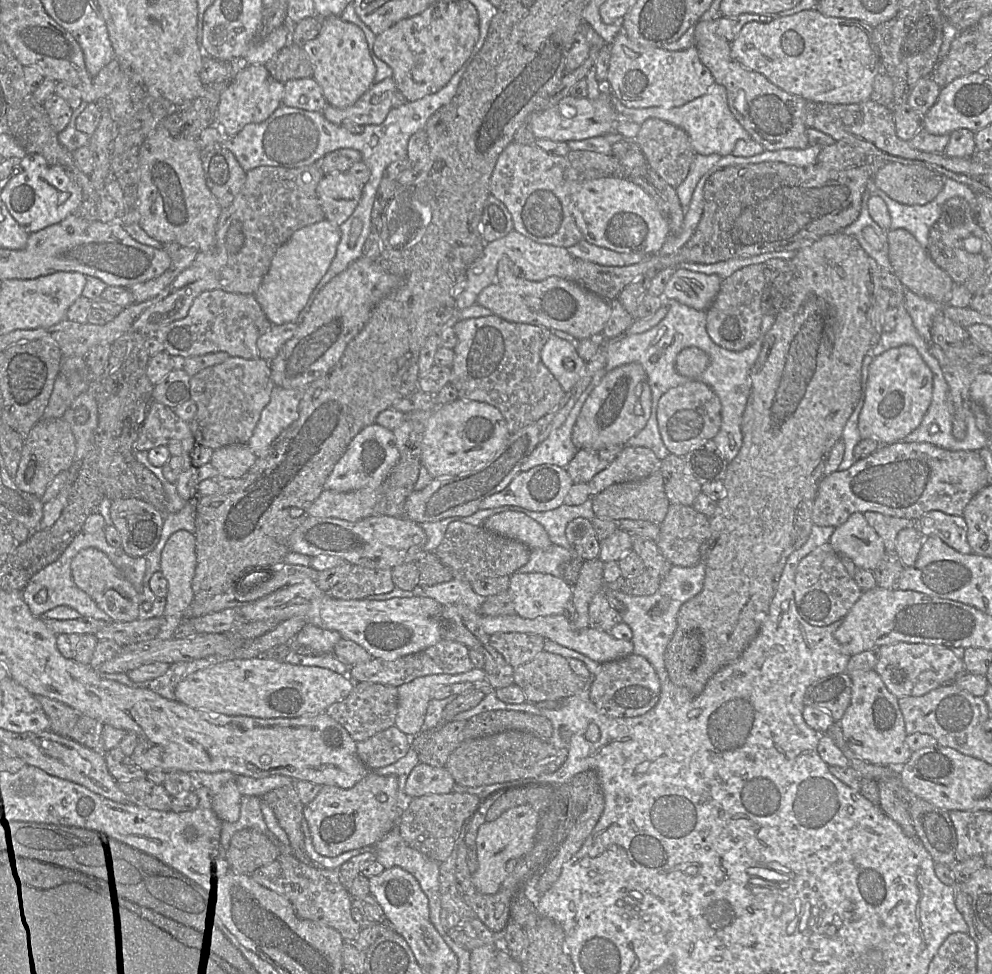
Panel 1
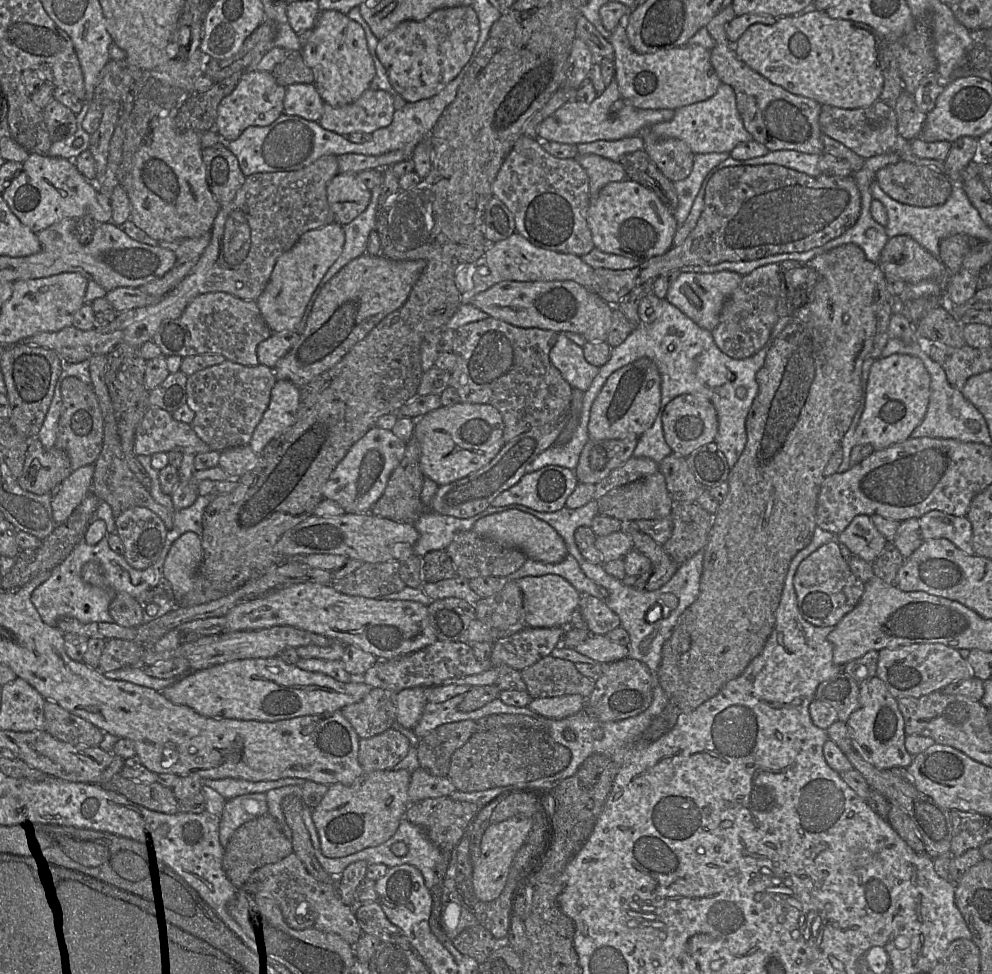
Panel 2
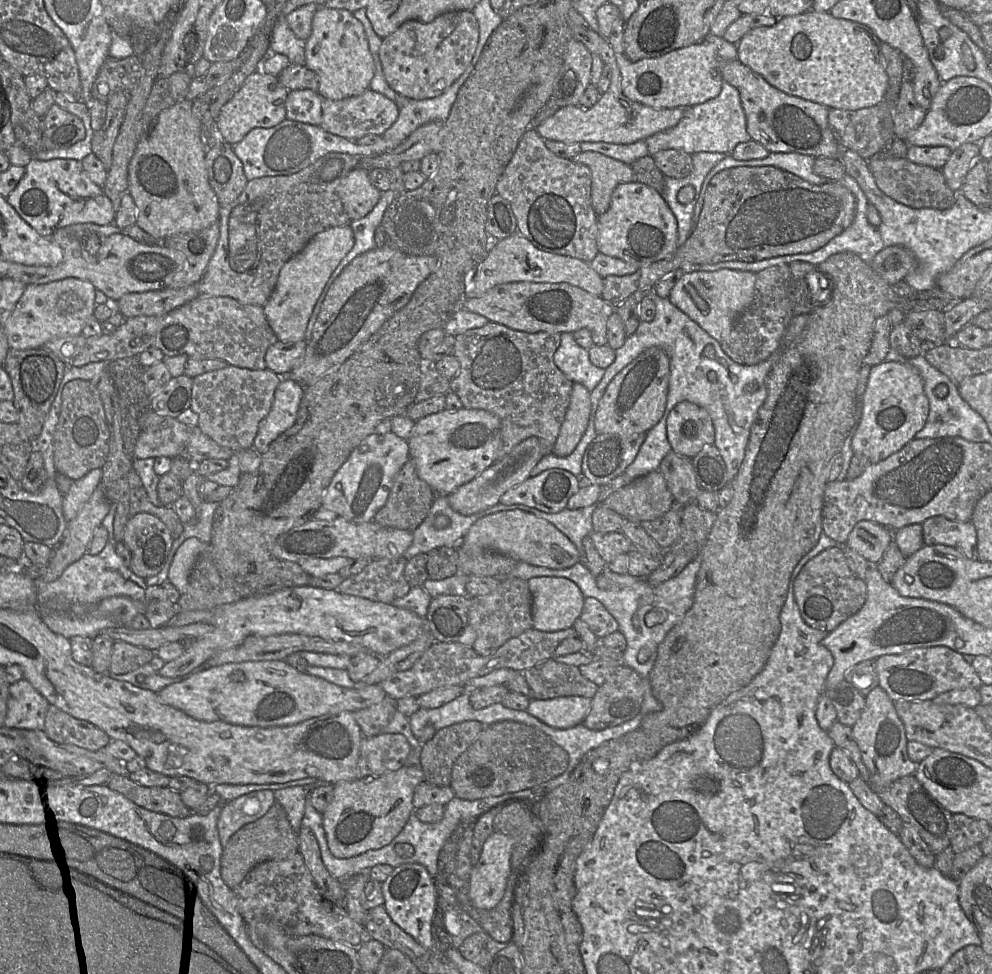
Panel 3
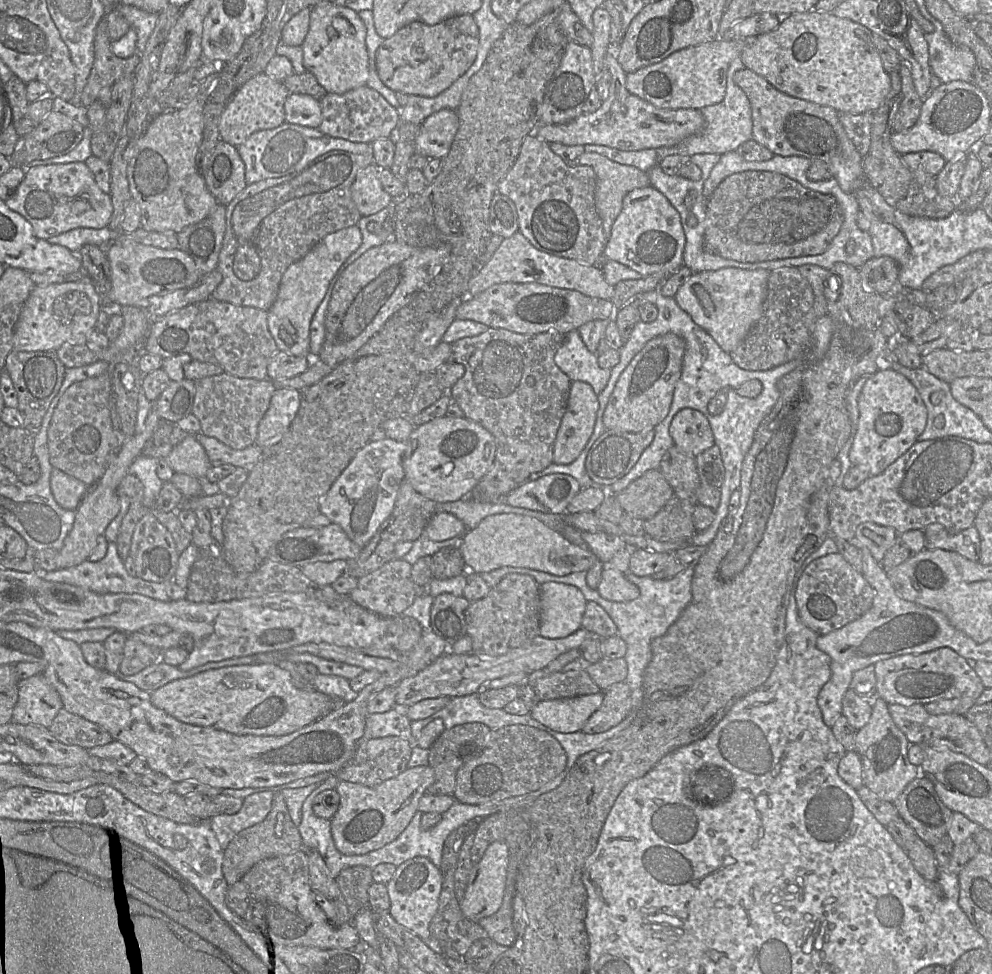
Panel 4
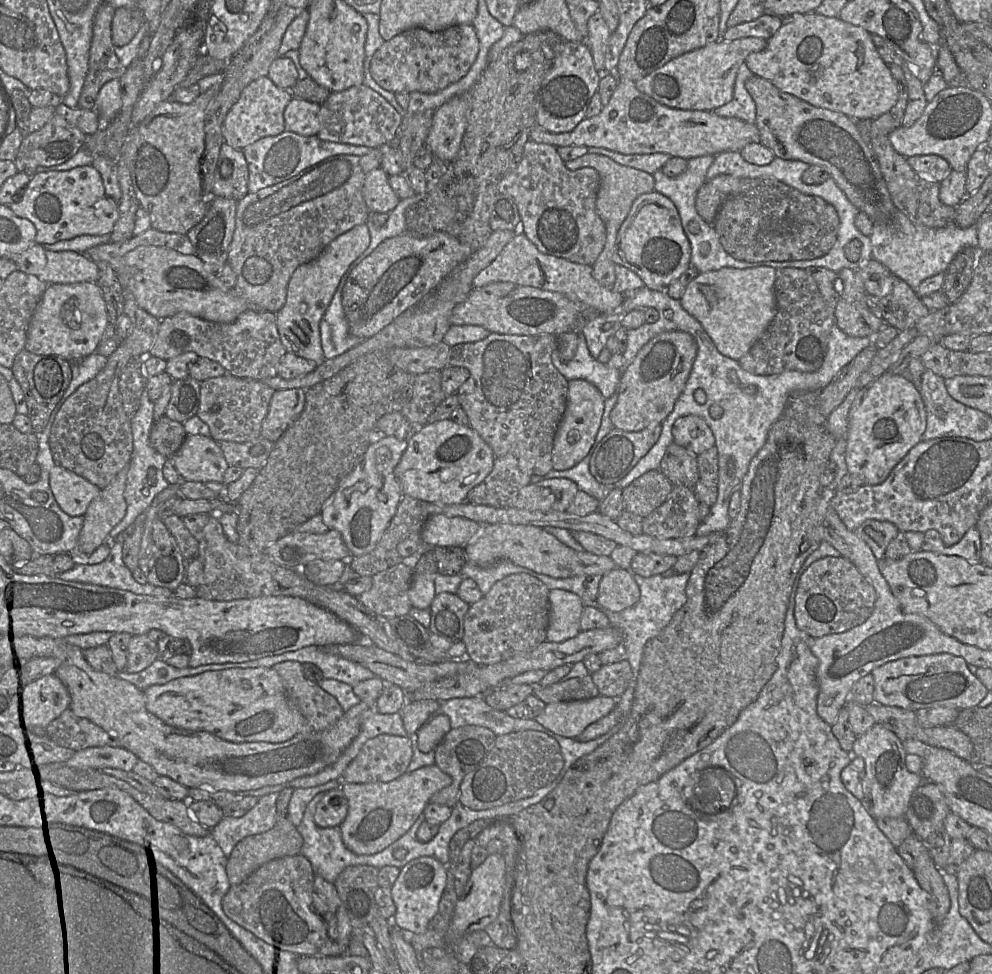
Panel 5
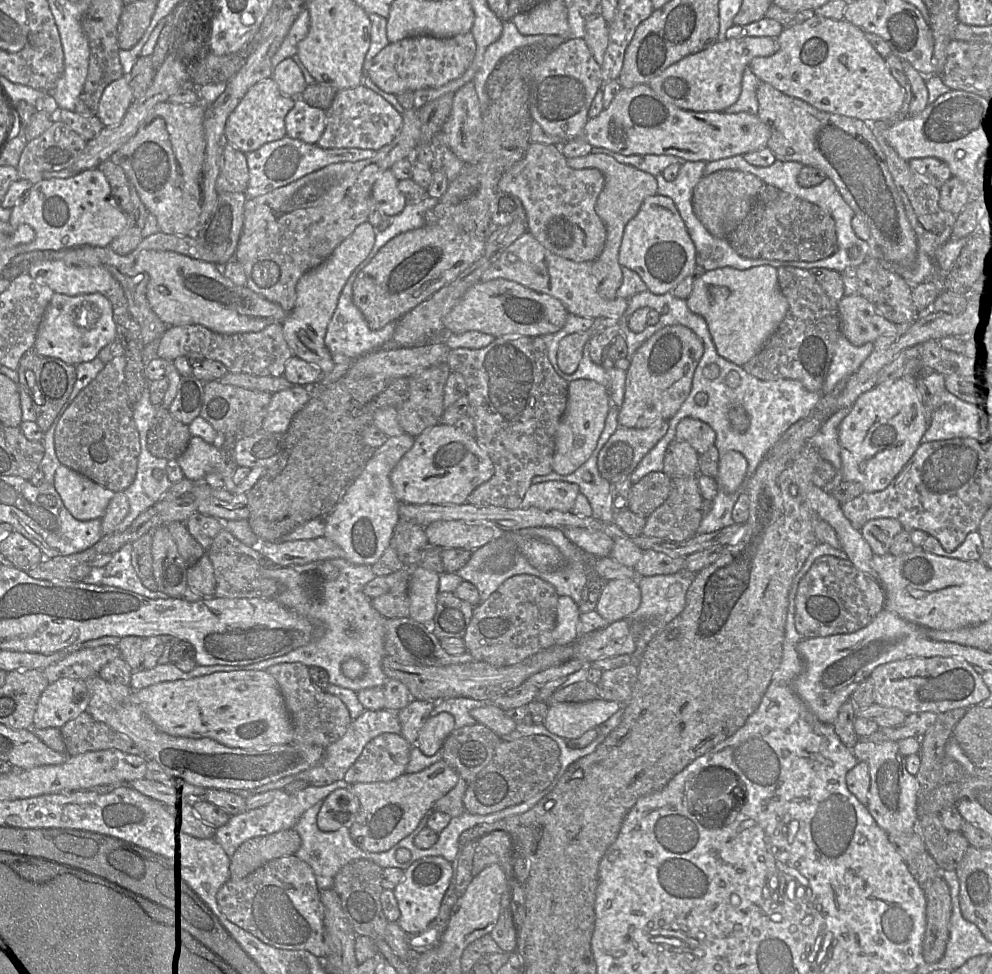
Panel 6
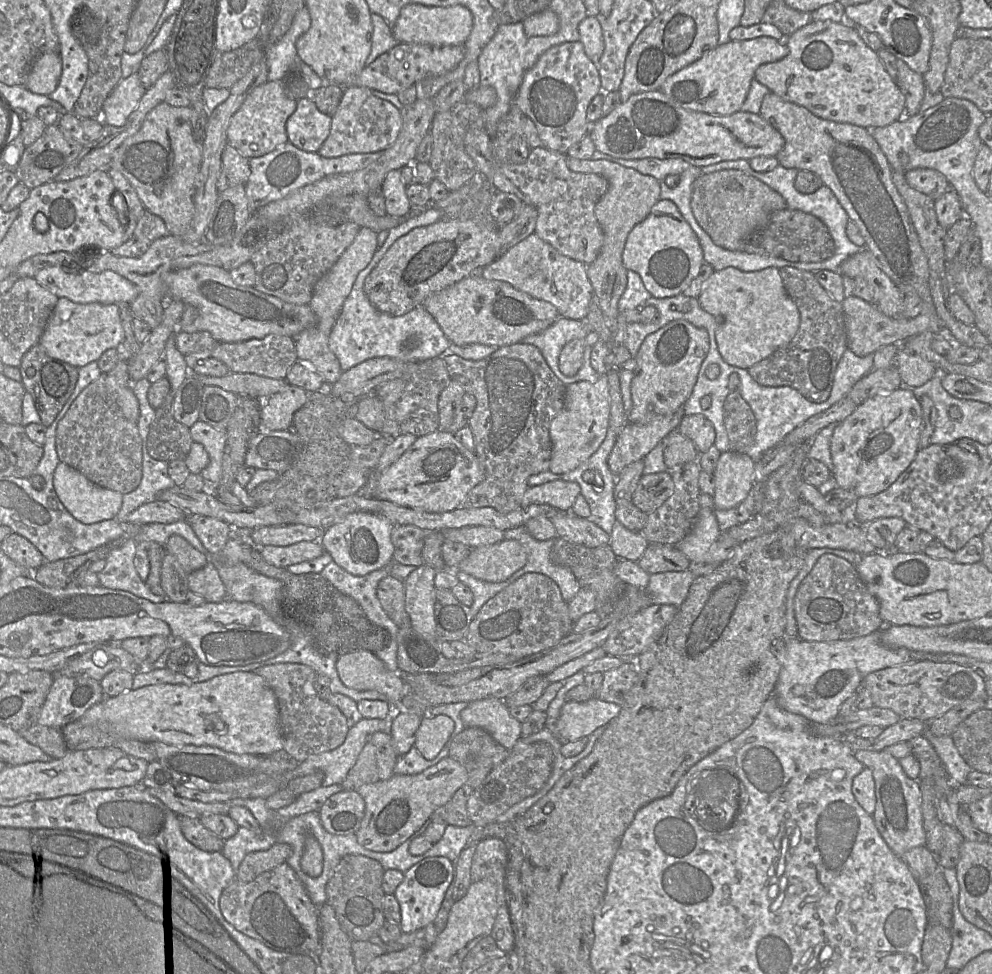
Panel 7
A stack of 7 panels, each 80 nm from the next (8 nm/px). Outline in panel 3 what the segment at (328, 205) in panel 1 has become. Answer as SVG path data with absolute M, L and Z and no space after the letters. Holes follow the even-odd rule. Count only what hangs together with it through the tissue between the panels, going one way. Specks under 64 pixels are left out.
M356 167L342 179L337 194L351 221L355 221L372 211L382 192L371 183L368 170Z

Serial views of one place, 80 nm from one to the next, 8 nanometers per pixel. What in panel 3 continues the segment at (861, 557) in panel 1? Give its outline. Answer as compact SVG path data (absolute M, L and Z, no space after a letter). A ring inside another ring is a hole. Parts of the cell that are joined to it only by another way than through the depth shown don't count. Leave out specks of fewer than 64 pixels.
M861 520L853 527L845 545L876 565L893 538L894 534L889 528L869 520Z

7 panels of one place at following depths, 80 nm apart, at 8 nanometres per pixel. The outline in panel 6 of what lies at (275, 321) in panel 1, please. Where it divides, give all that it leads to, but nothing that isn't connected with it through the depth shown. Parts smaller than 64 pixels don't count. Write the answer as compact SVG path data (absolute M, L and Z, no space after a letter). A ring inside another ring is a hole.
M367 221L358 225L353 233L344 239L331 255L317 267L301 276L296 285L296 301L282 324L282 331L292 354L314 366L326 375L335 366L325 346L327 326L337 307L338 299L347 280L371 252L375 243L375 230Z

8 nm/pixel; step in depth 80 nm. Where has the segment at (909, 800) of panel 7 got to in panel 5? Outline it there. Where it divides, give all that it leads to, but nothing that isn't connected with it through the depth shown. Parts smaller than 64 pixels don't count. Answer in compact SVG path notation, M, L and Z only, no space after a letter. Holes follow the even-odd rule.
M875 723L866 733L857 736L850 753L865 762L862 803L868 813L875 819L904 817L910 797L923 782L923 776L907 769L903 741L885 726Z

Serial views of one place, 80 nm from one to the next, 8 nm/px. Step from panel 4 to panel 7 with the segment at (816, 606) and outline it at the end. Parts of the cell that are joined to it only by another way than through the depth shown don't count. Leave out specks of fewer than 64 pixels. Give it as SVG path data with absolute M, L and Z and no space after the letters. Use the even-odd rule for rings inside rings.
M834 554L822 555L803 579L794 598L798 637L805 641L837 641L863 637L884 627L879 603L860 578L856 565Z

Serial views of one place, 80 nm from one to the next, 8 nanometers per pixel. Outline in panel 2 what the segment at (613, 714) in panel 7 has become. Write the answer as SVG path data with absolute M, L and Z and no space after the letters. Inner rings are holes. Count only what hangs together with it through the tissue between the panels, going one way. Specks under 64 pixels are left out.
M578 694L531 699L527 707L538 715L559 720L571 716L586 706L586 698Z

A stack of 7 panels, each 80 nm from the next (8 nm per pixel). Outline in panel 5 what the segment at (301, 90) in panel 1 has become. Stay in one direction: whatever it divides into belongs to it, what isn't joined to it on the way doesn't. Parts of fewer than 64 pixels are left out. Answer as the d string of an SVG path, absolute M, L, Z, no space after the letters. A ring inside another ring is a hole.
M293 96L284 110L285 130L303 136L317 135L320 108L320 104Z

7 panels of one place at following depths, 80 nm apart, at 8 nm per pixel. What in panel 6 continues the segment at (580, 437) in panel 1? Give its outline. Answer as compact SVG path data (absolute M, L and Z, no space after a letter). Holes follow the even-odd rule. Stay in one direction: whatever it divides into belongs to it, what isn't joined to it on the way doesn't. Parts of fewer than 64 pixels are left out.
M683 325L666 326L648 338L631 357L626 370L623 403L617 415L619 425L647 428L659 421L668 421L688 397L703 352L701 339Z

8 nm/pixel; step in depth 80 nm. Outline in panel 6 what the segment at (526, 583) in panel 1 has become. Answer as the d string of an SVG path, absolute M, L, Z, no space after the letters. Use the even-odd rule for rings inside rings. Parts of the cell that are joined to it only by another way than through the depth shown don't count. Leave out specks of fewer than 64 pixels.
M559 596L556 627L553 631L555 644L573 644L576 641L580 614L578 604L572 598Z

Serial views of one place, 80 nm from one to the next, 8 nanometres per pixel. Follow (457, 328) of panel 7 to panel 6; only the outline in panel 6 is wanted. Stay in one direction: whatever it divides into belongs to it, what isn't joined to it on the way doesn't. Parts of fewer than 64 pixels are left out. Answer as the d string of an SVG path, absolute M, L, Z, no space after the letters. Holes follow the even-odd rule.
M507 279L478 281L471 286L444 316L447 333L478 331L497 337L537 337L559 331L565 324L568 311L557 298L536 292Z

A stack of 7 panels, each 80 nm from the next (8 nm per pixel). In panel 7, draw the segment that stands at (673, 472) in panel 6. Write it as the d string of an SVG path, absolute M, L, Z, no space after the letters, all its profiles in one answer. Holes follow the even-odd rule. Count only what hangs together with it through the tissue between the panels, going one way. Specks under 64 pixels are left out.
M678 429L671 431L661 441L664 451L664 462L668 470L687 462L697 461L700 455L695 444Z

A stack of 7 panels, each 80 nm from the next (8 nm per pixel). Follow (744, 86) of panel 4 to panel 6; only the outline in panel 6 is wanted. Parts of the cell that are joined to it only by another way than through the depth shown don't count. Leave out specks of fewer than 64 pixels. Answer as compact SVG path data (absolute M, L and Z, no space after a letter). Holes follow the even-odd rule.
M761 82L757 88L759 119L770 129L767 147L777 160L800 162L822 170L836 185L845 202L865 222L871 240L881 251L884 260L899 268L909 268L918 255L916 235L904 211L902 201L888 171L885 155L875 139L871 126L861 120L828 113L816 109L803 100L783 94L768 83Z

